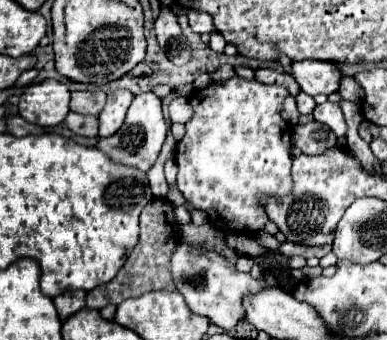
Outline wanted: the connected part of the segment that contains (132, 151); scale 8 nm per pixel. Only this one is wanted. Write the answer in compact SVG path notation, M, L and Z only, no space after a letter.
M145 92L145 94L135 96L135 100L131 102L121 130L109 138L97 138L97 148L105 152L113 162L149 172L159 158L165 138L167 138L167 122L161 112L161 100L153 92Z

